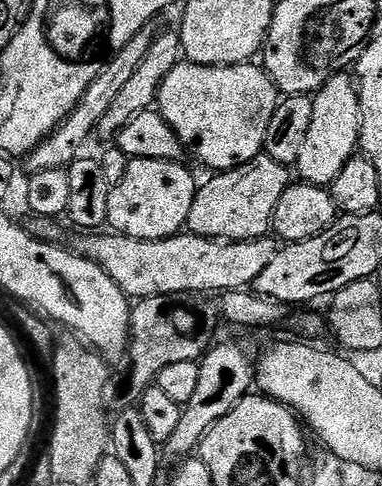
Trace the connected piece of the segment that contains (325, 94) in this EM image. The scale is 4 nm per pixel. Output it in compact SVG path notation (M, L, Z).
M337 73L322 89L315 92L311 104L313 121L309 121L309 133L305 133L305 145L301 145L301 157L297 164L298 178L304 183L314 183L316 187L327 187L335 180L337 173L345 169L359 147L359 93L356 80L350 74Z

